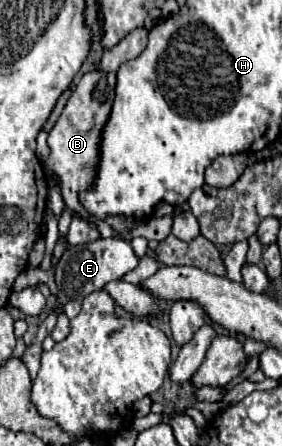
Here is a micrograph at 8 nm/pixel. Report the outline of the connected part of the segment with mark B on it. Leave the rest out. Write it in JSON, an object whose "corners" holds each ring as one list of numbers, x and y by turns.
{"corners":[[86,72,80,78,80,82,76,84,72,96,66,102,66,108,62,110,62,116,58,118,56,126,52,128,52,132,48,136,50,158,44,162,46,172,60,176,62,198,64,198,66,206,72,212,80,212,84,218,94,220,104,238,114,238,116,230,110,228,106,222,92,218,84,210,84,206,80,206,78,192,88,190,96,178,96,166,98,166,98,156,100,156,100,130,104,128,104,122,108,120,112,100,114,100,114,84,108,82,108,74,106,72]]}

